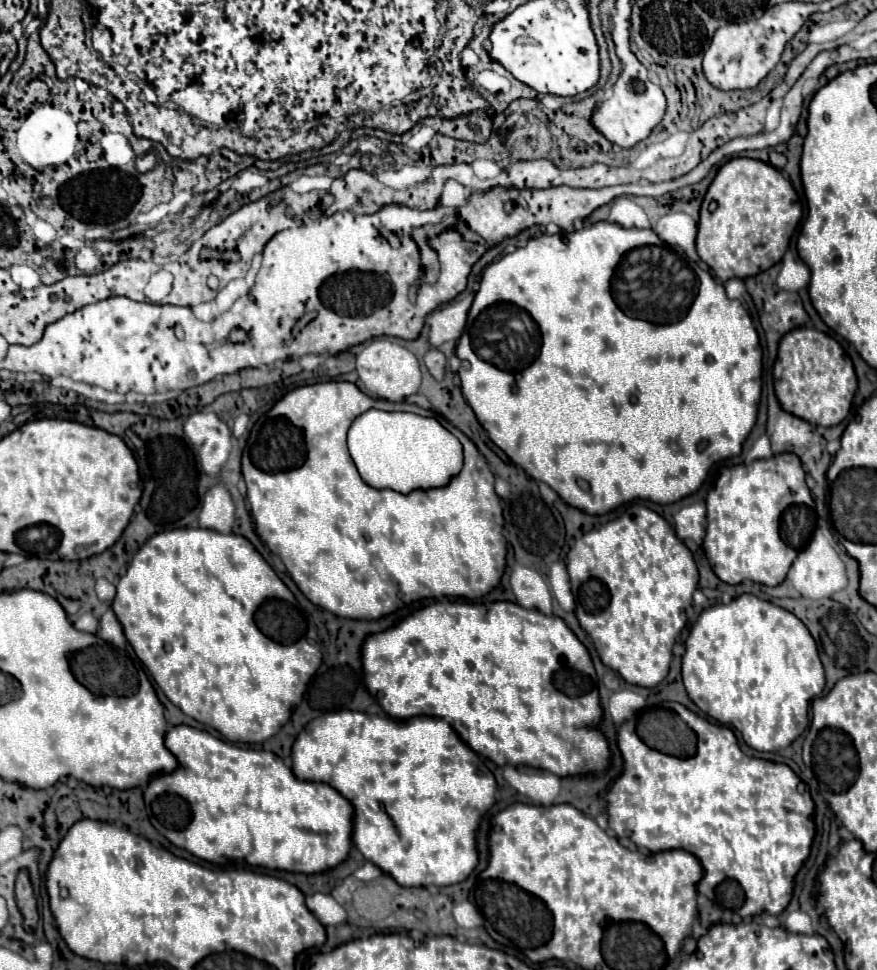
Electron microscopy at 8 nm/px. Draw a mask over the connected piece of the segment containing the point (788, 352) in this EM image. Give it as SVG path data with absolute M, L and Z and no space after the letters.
M795 328L779 342L773 366L773 388L783 410L813 426L827 428L839 424L849 414L857 378L851 358L843 352L837 340L815 328Z

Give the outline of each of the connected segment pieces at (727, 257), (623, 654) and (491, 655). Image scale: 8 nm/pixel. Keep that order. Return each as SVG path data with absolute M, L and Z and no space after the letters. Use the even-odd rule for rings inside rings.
M733 158L719 168L703 198L697 254L721 282L755 276L783 258L801 214L803 208L791 182L773 166L761 160ZM711 202L717 202L715 210L709 210Z
M631 504L621 516L587 532L571 546L567 554L567 572L575 596L575 616L581 628L593 638L601 662L619 672L629 684L645 688L657 686L669 672L671 648L687 622L685 610L691 606L691 596L699 580L693 556L675 536L675 530L653 510Z
M437 600L437 602L431 602L411 612L395 626L383 632L377 632L377 634L369 634L363 642L361 656L363 656L365 688L377 698L385 714L397 720L407 720L411 716L445 718L465 744L469 744L479 756L493 760L497 766L525 764L525 766L549 770L555 776L575 776L575 774L587 774L587 772L601 772L609 768L607 740L603 738L603 734L595 730L595 724L601 720L601 706L599 706L597 676L595 676L593 662L589 658L587 648L577 640L577 636L557 616L547 616L539 610L527 610L515 602L487 602L485 604L485 602L463 602L463 600Z

